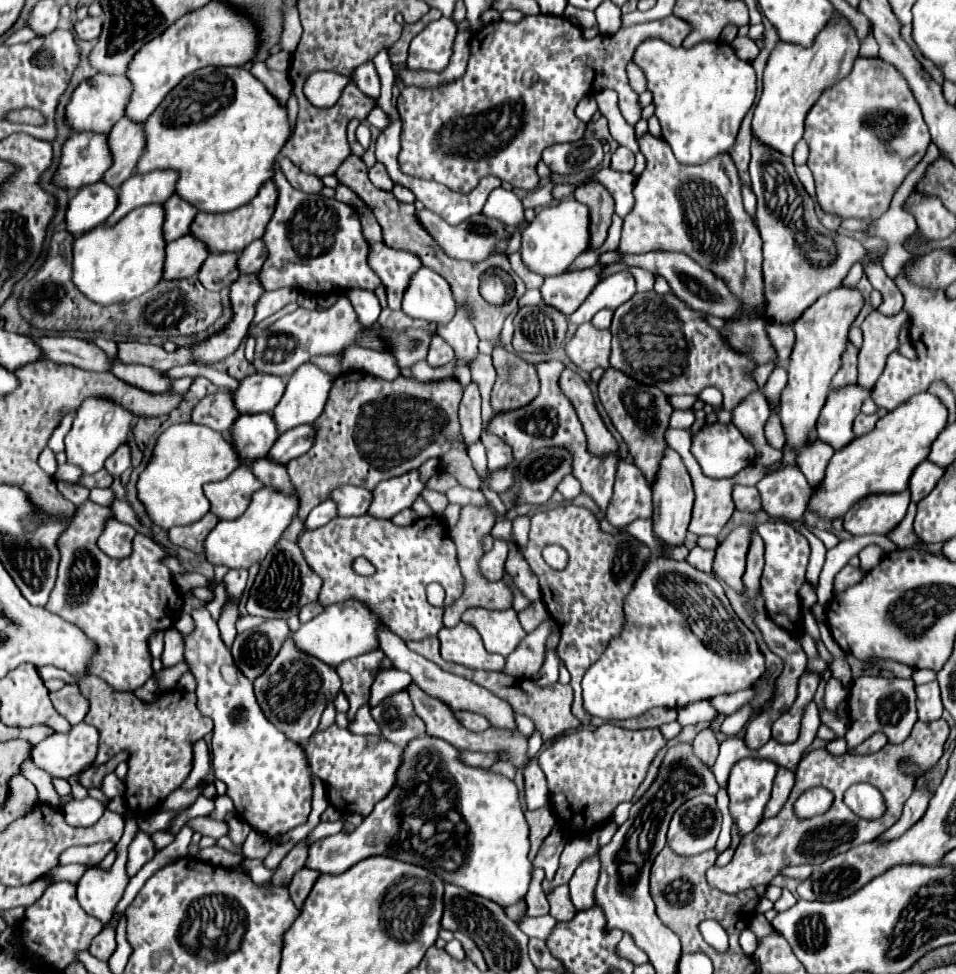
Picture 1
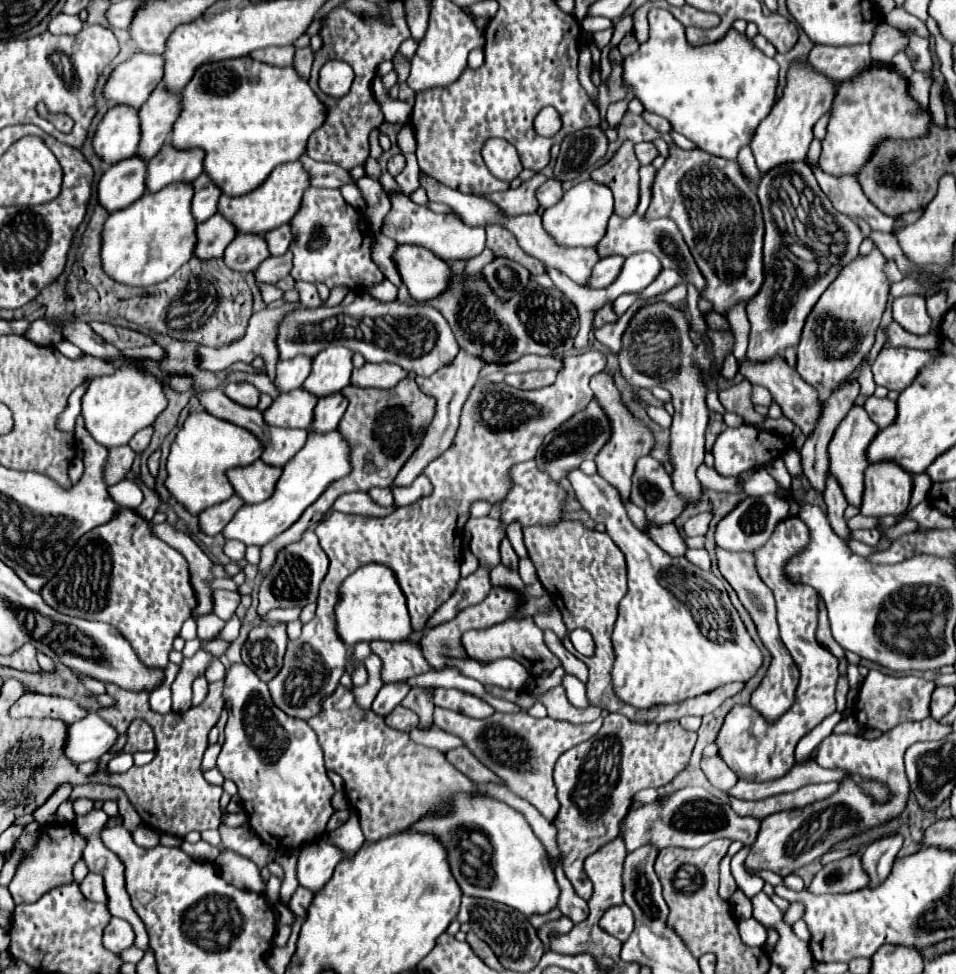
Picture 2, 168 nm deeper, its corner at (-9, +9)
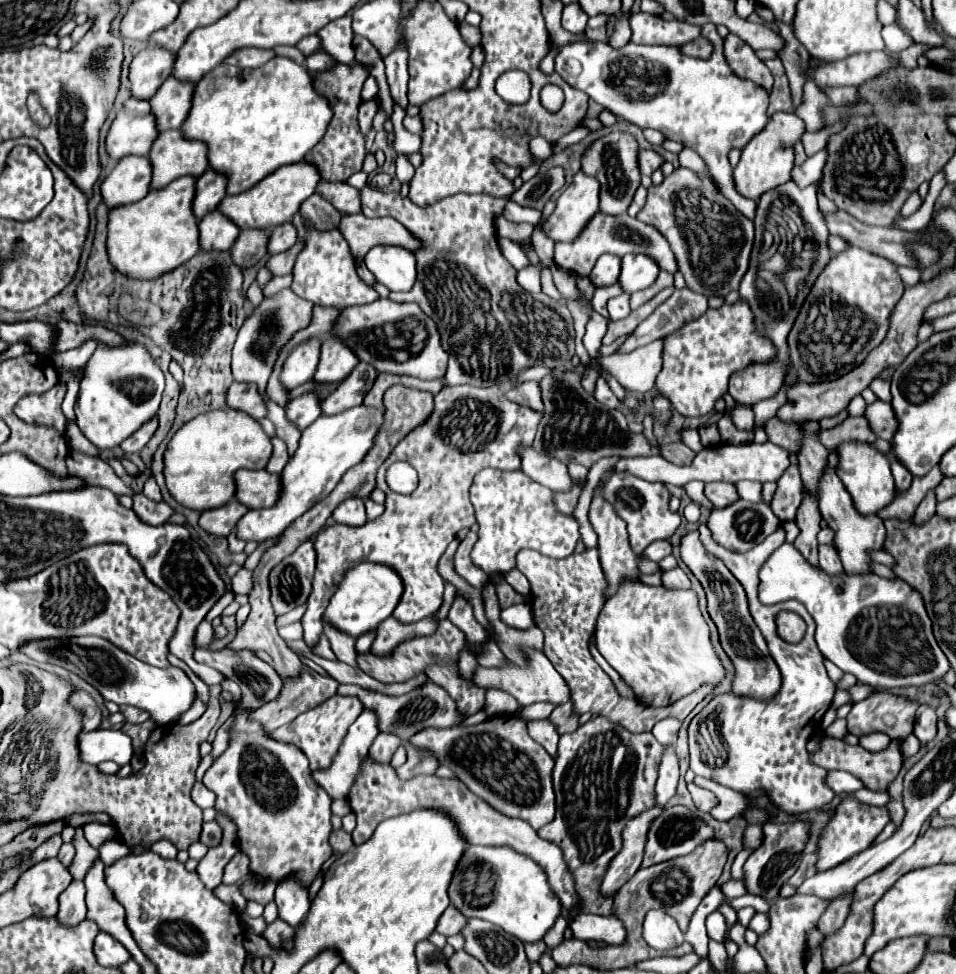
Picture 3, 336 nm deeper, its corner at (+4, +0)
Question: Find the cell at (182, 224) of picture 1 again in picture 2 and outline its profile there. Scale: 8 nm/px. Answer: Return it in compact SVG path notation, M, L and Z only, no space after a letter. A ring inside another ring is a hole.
M201 175L193 181L195 195L193 195L193 217L197 223L207 221L213 213L217 213L217 201L221 197L221 189L207 177Z

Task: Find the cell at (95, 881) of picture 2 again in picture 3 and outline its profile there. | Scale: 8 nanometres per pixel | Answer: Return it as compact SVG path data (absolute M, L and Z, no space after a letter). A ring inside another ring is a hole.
M72 880L72 884L60 894L60 910L58 918L62 924L78 924L78 920L86 918L86 902L84 902L84 882Z

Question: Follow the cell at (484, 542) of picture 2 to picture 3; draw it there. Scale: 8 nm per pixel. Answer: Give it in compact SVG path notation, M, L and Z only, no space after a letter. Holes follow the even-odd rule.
M470 530L470 532L466 534L466 538L464 538L464 540L460 542L460 546L458 546L458 552L456 552L456 556L454 556L454 566L456 566L456 572L458 572L470 586L474 586L474 588L480 590L480 588L488 582L488 576L486 576L484 570L480 570L480 568L472 562L472 558L470 558L470 552L472 552L476 540L478 540L478 534L476 534L474 530Z

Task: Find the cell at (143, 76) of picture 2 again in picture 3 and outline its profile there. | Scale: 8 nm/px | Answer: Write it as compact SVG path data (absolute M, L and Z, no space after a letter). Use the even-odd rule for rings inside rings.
M146 48L134 56L128 72L130 94L138 100L150 100L160 84L172 72L174 52L166 48Z

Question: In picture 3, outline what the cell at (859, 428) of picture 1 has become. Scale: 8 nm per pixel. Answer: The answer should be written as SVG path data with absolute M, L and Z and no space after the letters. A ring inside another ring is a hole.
M876 400L874 404L868 404L866 406L866 412L864 412L872 432L882 438L882 440L892 440L894 432L896 432L896 416L892 412L892 406L888 402L882 402L882 400Z

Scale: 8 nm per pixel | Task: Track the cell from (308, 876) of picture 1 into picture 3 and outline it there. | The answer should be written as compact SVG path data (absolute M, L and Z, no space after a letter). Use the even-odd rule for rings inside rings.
M276 918L272 924L268 924L268 928L264 930L264 938L270 940L272 946L282 946L284 940L292 940L294 936L294 926L290 926L288 922Z

